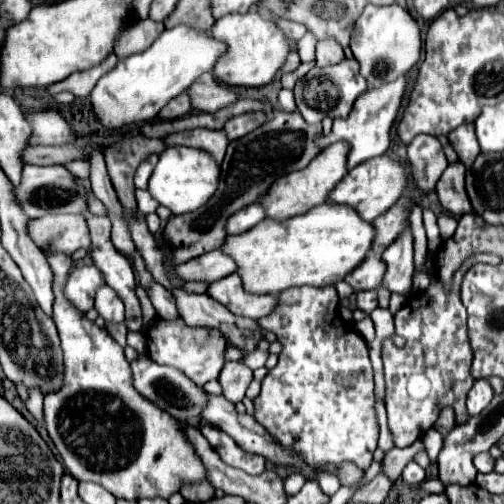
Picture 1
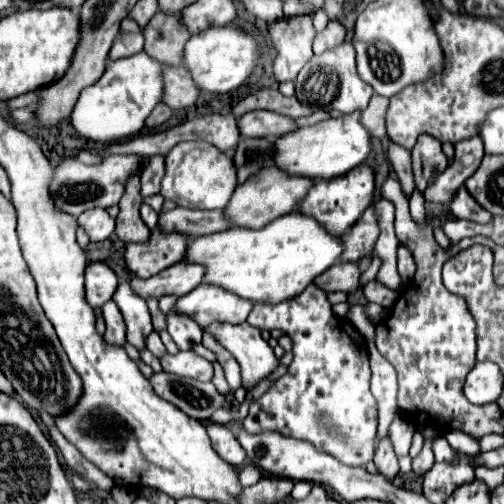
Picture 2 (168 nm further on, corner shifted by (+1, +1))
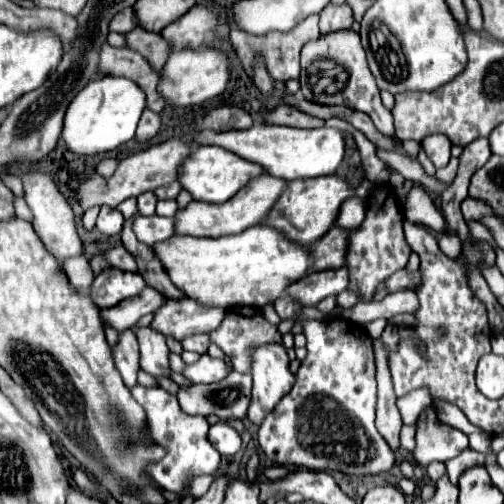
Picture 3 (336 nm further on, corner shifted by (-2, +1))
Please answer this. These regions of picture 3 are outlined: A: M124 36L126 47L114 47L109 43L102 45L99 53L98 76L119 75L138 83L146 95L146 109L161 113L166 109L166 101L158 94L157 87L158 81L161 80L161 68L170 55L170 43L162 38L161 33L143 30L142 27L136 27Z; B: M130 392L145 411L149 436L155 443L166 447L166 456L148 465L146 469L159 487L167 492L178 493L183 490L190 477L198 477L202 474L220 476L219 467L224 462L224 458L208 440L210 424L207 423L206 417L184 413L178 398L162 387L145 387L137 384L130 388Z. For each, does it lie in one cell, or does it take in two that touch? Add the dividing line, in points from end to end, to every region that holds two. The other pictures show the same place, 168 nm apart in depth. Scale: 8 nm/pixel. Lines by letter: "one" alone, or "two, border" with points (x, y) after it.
A: two, border (126, 47), (136, 50), (160, 72)
B: one

